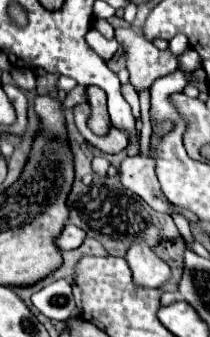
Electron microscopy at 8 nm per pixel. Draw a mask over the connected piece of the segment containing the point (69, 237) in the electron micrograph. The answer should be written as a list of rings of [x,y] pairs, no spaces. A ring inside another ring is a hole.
[[[66,223],[64,229],[60,231],[60,235],[56,237],[56,245],[58,245],[58,249],[76,249],[84,241],[84,237],[86,237],[86,233],[82,229],[78,229],[72,223]]]

